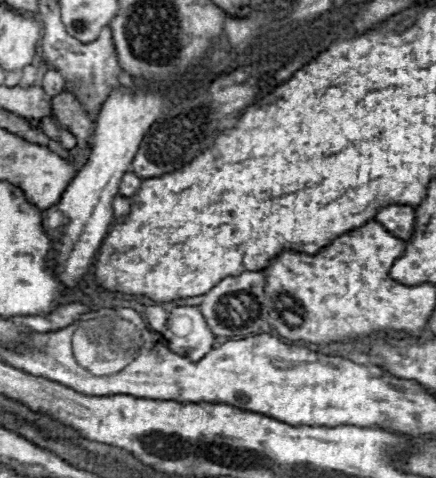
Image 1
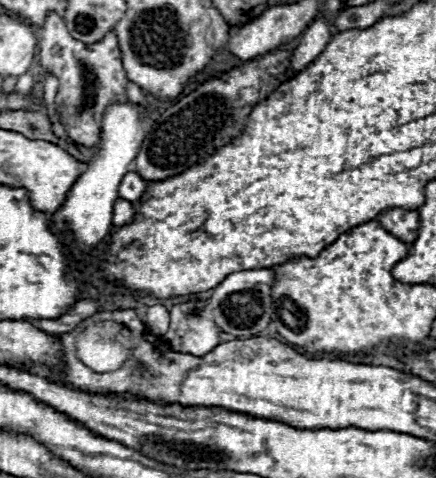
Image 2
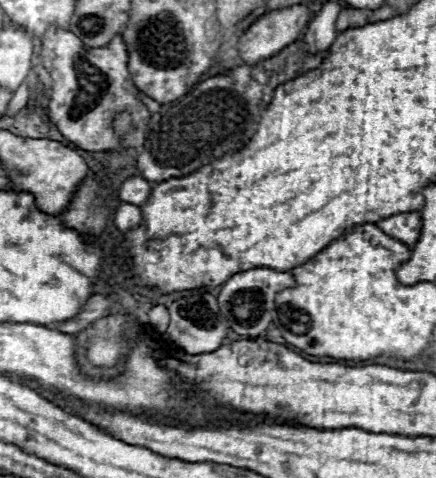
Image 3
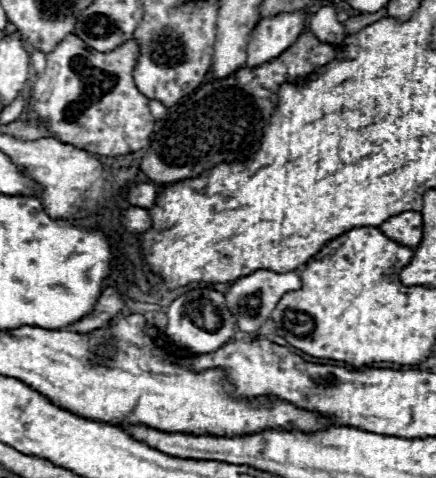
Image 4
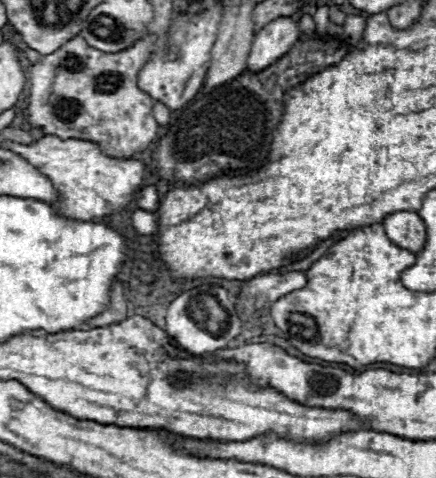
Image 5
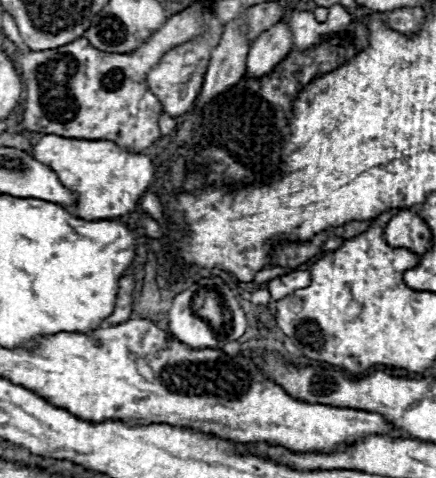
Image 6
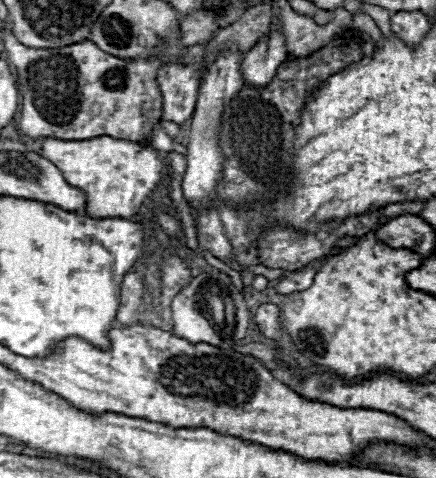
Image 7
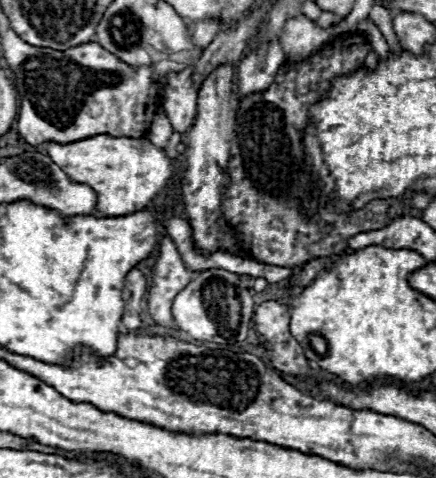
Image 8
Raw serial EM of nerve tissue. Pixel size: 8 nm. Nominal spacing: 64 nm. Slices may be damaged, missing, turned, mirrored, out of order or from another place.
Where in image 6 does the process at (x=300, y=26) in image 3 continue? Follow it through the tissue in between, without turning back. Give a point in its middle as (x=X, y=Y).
(x=275, y=44)

